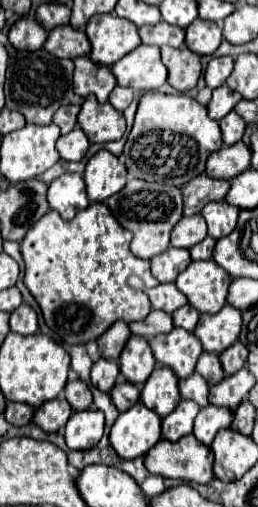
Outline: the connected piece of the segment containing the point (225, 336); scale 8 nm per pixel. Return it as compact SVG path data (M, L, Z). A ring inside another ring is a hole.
M226 305L214 315L200 315L200 323L196 325L194 335L200 339L204 351L220 355L238 339L240 329L242 313L236 307Z

